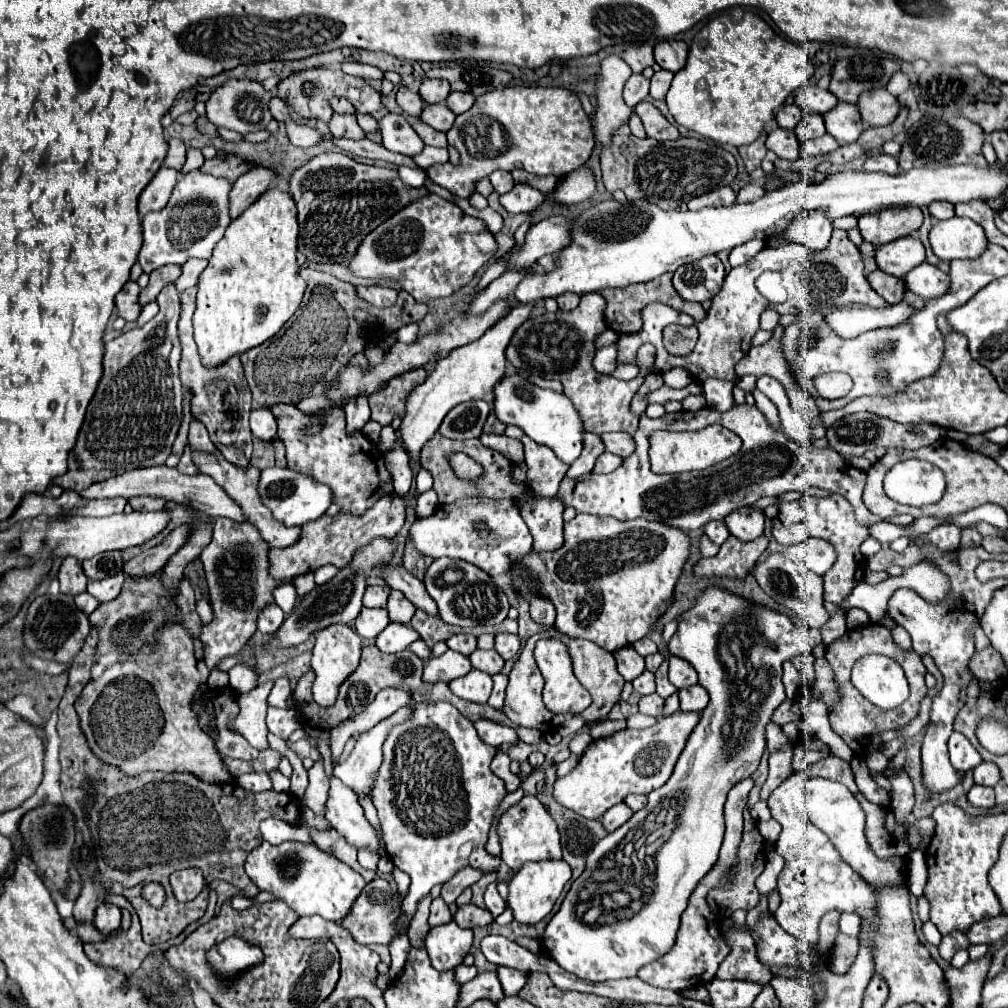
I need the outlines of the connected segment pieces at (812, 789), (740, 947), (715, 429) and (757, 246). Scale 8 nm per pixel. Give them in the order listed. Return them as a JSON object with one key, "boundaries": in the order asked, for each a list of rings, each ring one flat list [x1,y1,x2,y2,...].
{"boundaries":[[[810,778,806,780,806,814,808,818,836,844,838,854,848,862,866,882,882,882,884,886,906,884,906,860,904,858,876,858,868,846,865,836,865,812,860,802,842,784]],[[730,918,724,922,722,932,730,940,732,952,728,954,728,958,724,958,716,976,720,980,752,980,756,984,768,984,772,980,772,974,758,962,756,944,750,932,732,932]],[[706,426,704,430,696,430,696,432,658,430,648,436,648,442,650,442,650,468,656,474,678,474,678,472,690,472,690,470,704,470,736,454,736,450,740,450,740,438,736,438,736,434,732,434,724,426]],[[754,238,752,242,744,242,744,246,734,246,730,252,730,266,746,264,754,254,758,254,766,242,760,242,760,238]]]}

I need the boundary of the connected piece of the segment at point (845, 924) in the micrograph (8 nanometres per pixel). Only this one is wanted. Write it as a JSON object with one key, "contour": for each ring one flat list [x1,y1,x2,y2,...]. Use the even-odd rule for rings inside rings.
{"contour":[[844,912,844,914,840,916,840,932,858,936,860,926,862,926,862,918,860,918,858,914,846,914,846,912]]}

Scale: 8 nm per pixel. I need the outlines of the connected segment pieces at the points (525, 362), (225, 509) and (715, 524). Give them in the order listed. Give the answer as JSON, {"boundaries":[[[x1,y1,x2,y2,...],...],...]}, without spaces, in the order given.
{"boundaries":[[[584,294,580,298,578,308,570,312,554,312,544,316,528,318,514,334,506,348,506,358,514,364,516,370,522,374,536,374,548,380,560,380,564,384,564,394,572,400,576,406,580,418,584,418,584,426,588,432,602,434,602,432,628,432,634,434,638,430,638,416,634,416,628,406,638,388,644,382,644,376,650,372,650,366,654,362,654,348,650,344,644,344,638,350,638,368,640,376,634,380,618,380,598,374,592,368,594,358,594,336,604,332,606,320,604,320,606,300,602,294]],[[154,466,154,468,142,468,142,470,132,470,132,472,124,472,118,474,114,478,108,478,104,482,96,482,96,486,90,486,88,490,80,492,84,498,132,498,132,496,152,496,152,498,164,498,164,500,172,500,176,504,182,506,192,506,196,510,202,510,214,518,226,516,232,518,236,522,244,522,244,516,240,512,240,508,224,494,224,490,206,474,196,474,196,476,184,476,180,474,176,468,168,468,168,466]],[[712,520,712,522,704,524,704,534,706,534,714,544,718,544,718,546,720,546,728,536,730,536,726,524,720,522,720,520]]]}

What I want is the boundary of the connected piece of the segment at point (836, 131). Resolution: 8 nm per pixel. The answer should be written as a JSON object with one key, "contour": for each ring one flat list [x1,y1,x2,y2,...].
{"contour":[[838,102,836,108,824,114,828,134,832,134,840,144,850,144,860,136,862,130,856,120,858,120,858,108,848,102]]}

